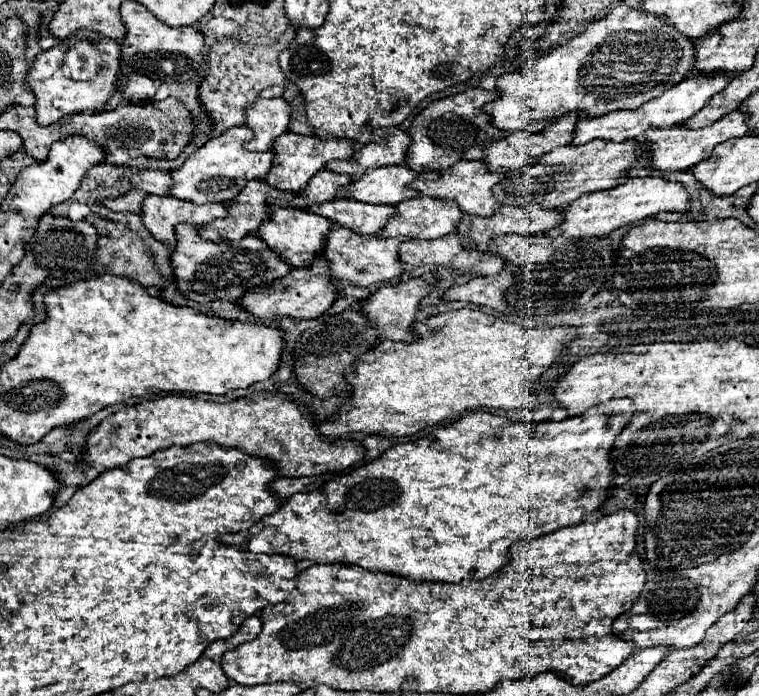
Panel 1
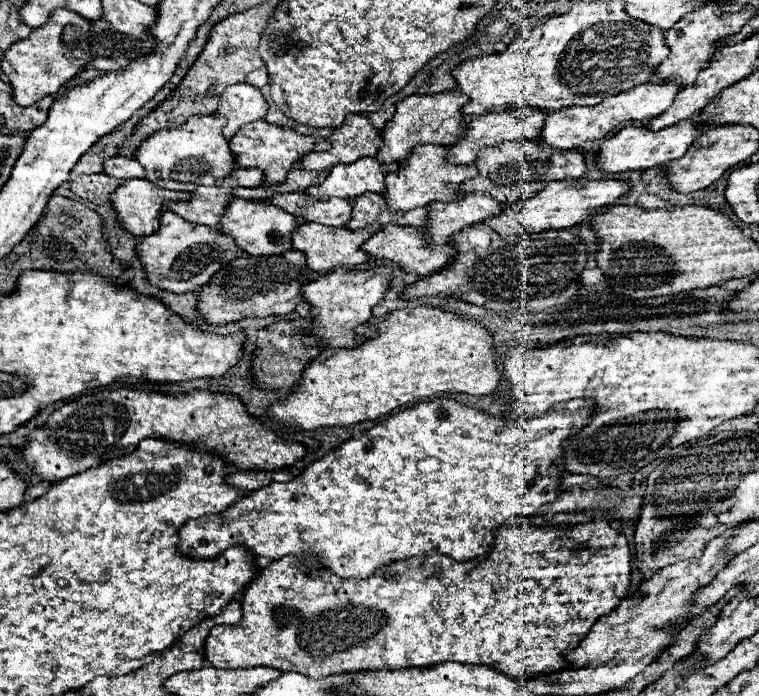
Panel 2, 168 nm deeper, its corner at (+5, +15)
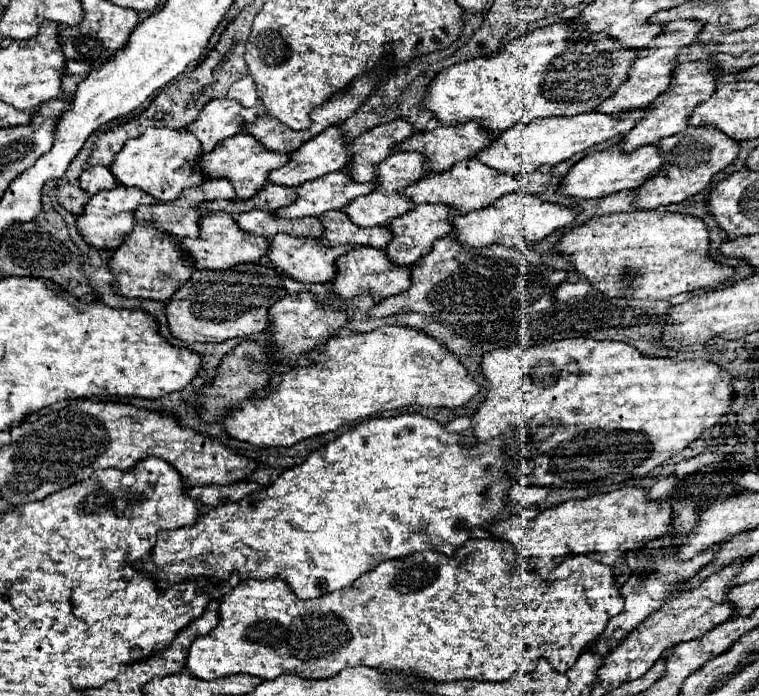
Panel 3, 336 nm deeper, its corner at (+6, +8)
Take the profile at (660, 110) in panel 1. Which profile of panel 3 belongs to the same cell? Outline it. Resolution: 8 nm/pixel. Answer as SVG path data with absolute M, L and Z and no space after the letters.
M631 109L621 111L615 115L591 111L585 115L575 117L549 117L549 119L535 119L529 125L517 125L509 127L509 131L503 131L491 147L477 153L477 159L483 163L489 163L489 167L501 171L501 173L531 173L541 165L557 165L561 161L567 161L579 151L585 151L597 143L609 141L617 135L629 133L641 119L645 117L645 109Z

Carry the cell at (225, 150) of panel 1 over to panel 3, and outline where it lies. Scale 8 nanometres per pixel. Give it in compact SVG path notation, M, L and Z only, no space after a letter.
M169 127L149 129L141 137L125 143L123 151L119 151L115 157L111 171L121 185L139 187L159 201L175 201L183 189L197 187L207 179L201 169L193 169L197 167L197 159L201 155L201 141L195 135L189 135L189 131Z

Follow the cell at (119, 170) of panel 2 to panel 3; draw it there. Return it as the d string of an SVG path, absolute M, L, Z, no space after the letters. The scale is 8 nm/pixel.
M95 165L95 167L87 167L83 173L81 173L81 177L79 177L79 185L81 185L81 189L85 189L87 193L91 193L91 195L95 195L95 193L99 193L99 191L109 191L109 189L115 189L117 185L119 185L119 181L115 179L115 175L113 175L113 171L109 169L109 167L105 167L105 165Z

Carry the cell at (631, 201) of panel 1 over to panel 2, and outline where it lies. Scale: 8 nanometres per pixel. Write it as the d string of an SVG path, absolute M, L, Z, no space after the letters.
M560 180L546 184L534 196L526 196L522 202L514 202L512 206L504 206L498 216L490 216L484 220L492 230L500 236L514 234L538 234L544 230L562 230L572 228L584 222L596 210L612 204L616 198L628 192L628 184L622 180Z

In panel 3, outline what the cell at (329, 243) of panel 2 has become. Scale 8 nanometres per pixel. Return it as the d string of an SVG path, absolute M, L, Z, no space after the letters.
M277 233L271 239L271 249L269 249L269 259L271 263L283 271L285 275L299 279L303 283L327 283L333 281L337 275L337 267L335 261L345 255L345 251L349 253L351 247L327 247L321 243L321 239L315 237L293 237L293 235L285 235L285 233Z

